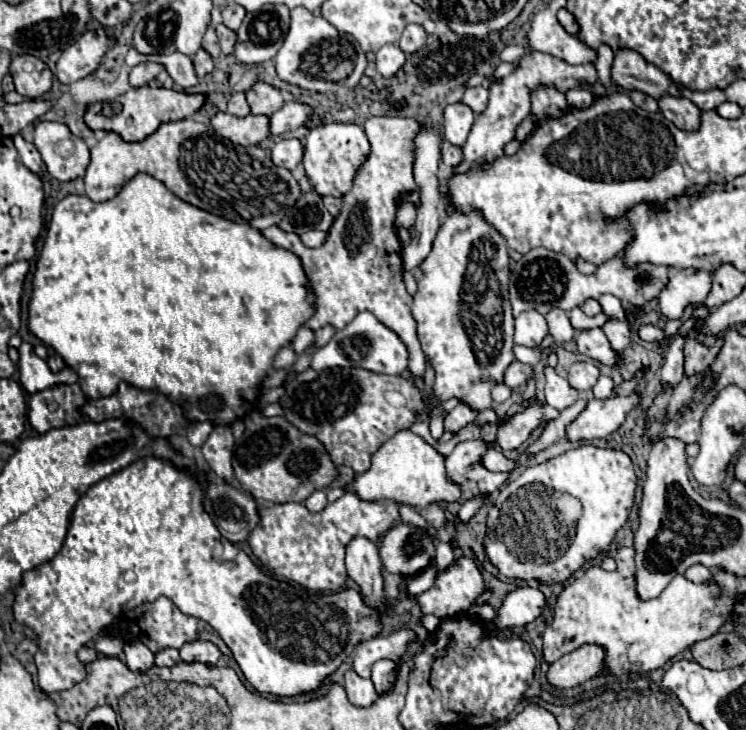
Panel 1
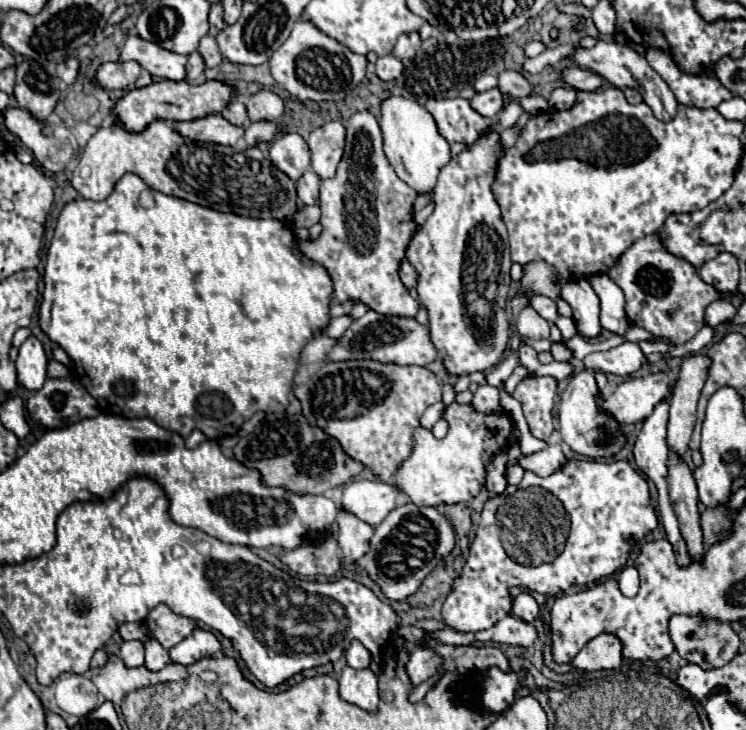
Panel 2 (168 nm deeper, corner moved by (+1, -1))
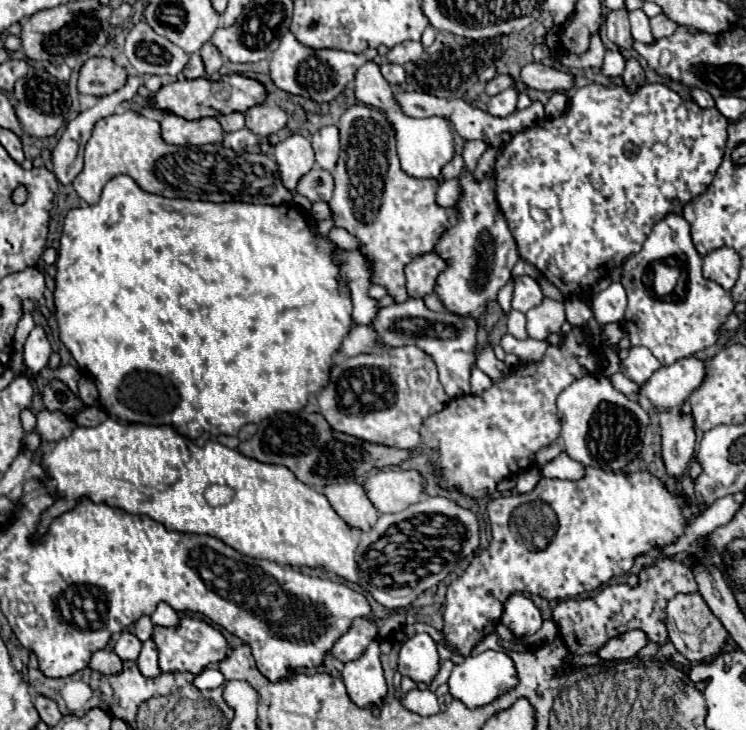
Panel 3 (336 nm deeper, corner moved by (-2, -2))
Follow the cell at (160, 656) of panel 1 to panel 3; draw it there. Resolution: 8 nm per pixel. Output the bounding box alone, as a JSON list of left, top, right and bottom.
[137,640,159,676]

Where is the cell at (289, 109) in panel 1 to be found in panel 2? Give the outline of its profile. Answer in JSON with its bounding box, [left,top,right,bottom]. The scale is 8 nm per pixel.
[244,121,278,145]

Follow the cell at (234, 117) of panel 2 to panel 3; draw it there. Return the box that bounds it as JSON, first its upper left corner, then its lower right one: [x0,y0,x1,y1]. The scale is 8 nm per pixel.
[217,112,245,132]

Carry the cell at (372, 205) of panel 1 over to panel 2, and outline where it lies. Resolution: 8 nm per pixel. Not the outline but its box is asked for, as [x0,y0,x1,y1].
[296,111,420,317]

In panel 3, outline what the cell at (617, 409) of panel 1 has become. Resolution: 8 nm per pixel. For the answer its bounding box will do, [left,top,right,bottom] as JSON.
[641,356,705,410]

